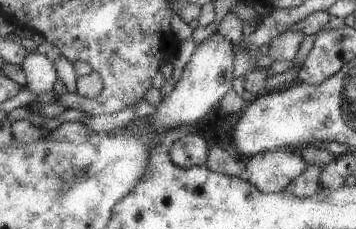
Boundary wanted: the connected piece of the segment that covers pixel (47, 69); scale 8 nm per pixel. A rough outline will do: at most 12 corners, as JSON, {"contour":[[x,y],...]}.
{"contour":[[32,51],[22,64],[26,87],[36,96],[52,92],[54,61]]}

